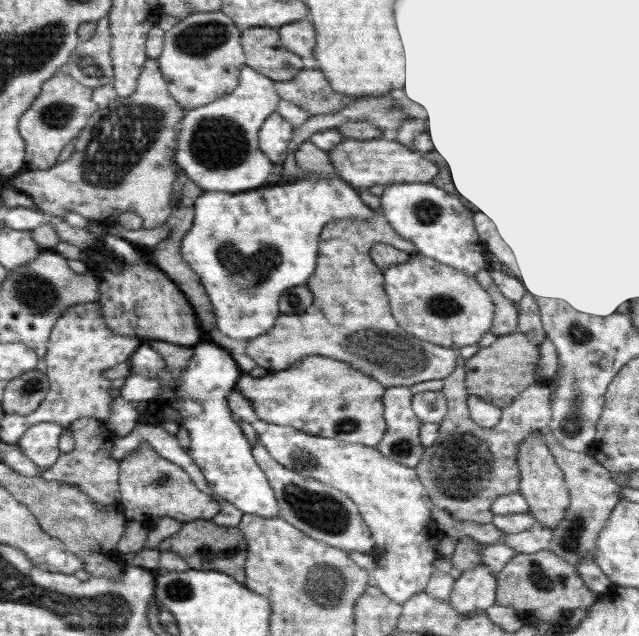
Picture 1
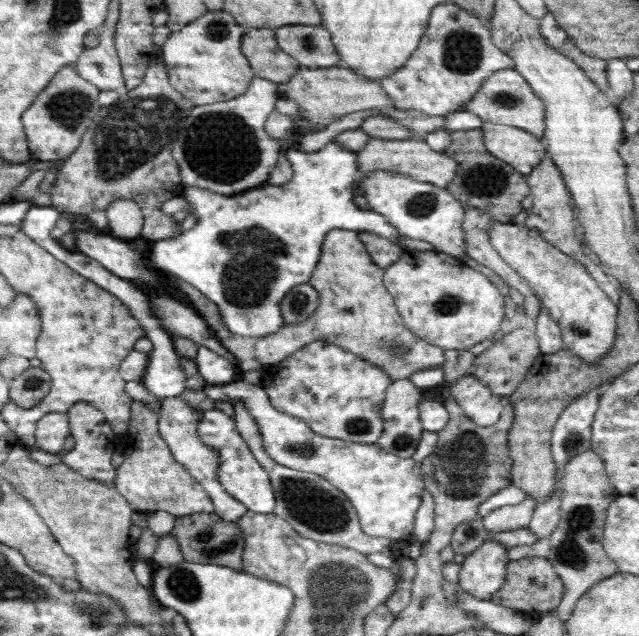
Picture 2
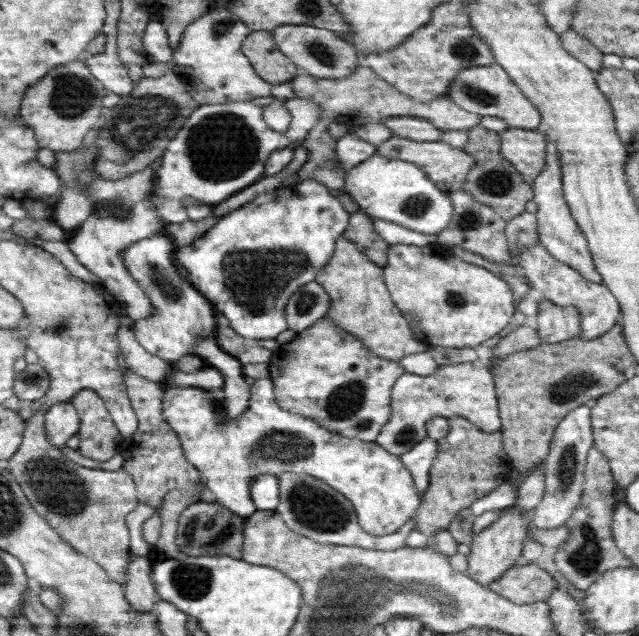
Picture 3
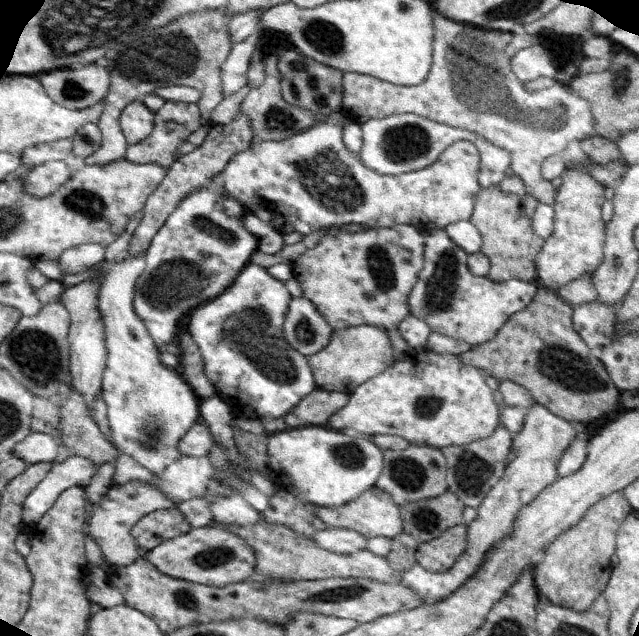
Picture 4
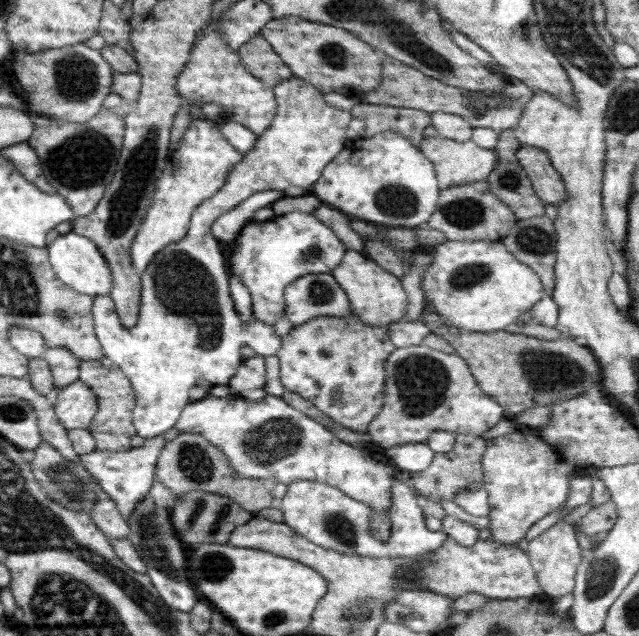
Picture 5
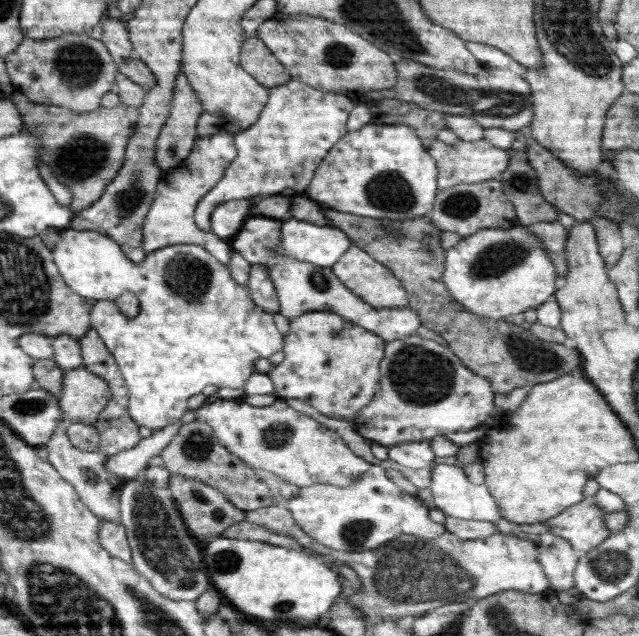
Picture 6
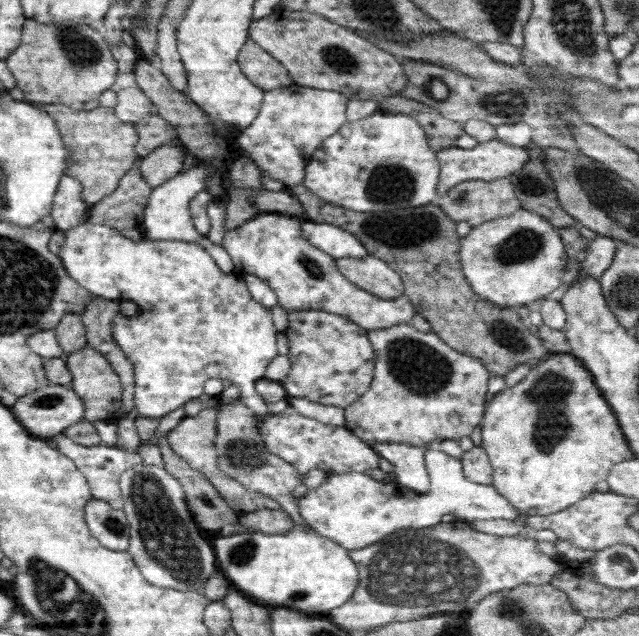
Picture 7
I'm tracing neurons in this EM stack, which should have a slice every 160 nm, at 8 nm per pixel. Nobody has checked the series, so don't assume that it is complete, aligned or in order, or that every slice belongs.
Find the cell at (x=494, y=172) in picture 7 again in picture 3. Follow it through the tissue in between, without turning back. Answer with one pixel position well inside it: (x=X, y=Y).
(x=447, y=167)

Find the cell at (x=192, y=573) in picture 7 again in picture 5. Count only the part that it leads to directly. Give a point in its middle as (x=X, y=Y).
(x=150, y=530)

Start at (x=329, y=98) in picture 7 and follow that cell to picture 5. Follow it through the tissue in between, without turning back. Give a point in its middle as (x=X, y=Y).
(x=188, y=330)

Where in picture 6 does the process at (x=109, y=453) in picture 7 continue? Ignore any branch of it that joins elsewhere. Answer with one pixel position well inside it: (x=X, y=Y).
(x=100, y=490)

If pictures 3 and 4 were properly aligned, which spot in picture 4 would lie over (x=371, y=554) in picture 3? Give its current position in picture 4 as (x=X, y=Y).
(x=467, y=128)

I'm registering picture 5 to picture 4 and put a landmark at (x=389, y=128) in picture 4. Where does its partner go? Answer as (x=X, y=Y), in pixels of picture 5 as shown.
(x=301, y=520)

